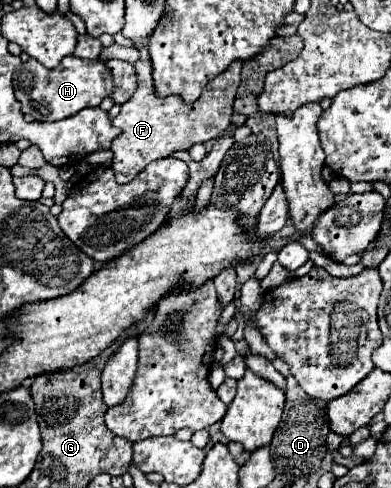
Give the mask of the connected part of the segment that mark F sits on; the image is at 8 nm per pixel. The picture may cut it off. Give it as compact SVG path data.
M139 59L135 63L137 73L137 91L129 101L121 105L119 115L113 119L113 125L121 127L121 135L113 139L113 171L115 181L127 183L139 171L143 171L151 161L169 157L177 149L189 149L195 143L205 143L209 139L221 137L231 125L233 115L233 99L239 87L241 61L233 61L225 73L219 73L209 85L203 89L201 97L193 103L185 103L181 97L157 97L153 79L151 79L151 61Z

